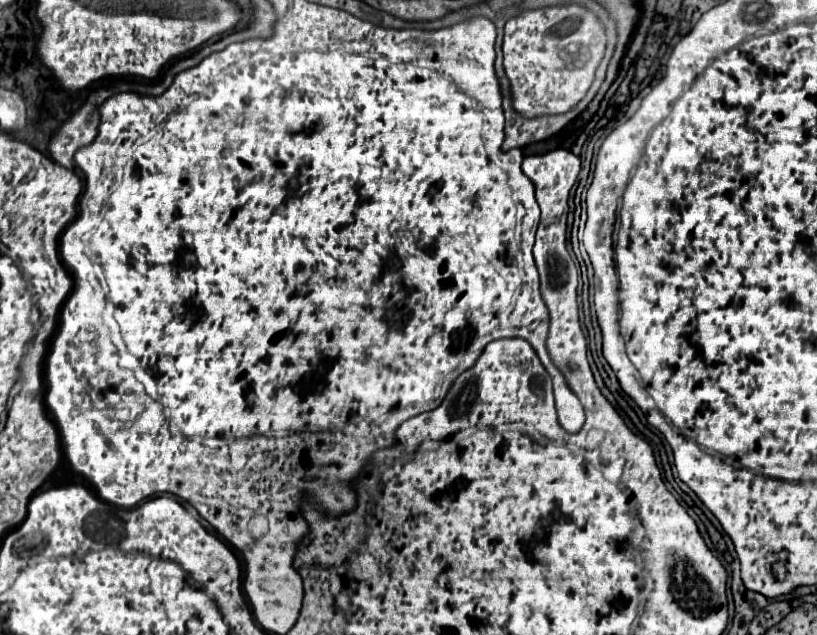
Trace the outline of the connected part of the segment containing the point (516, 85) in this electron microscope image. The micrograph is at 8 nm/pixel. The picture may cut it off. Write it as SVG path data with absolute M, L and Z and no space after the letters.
M579 4L523 10L509 18L503 36L503 68L511 82L513 110L523 118L537 118L575 108L593 84L605 44L603 22Z

